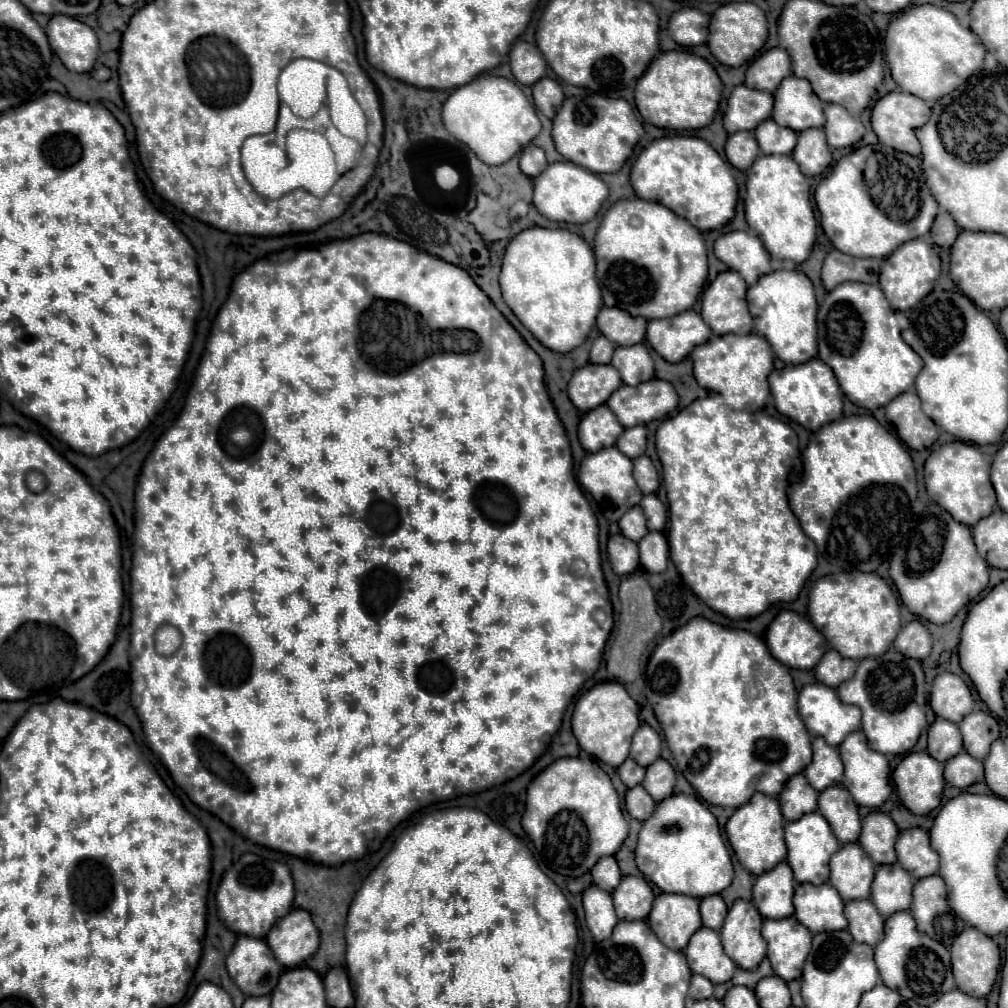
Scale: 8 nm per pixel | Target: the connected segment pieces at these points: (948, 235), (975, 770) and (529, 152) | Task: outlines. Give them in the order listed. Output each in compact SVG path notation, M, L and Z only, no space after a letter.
M940 209L940 213L936 215L936 221L932 225L932 241L944 249L950 249L952 243L956 241L958 235L958 225L954 223L952 215L948 215L948 211Z
M962 751L960 755L956 755L956 757L948 759L948 763L944 763L944 779L952 787L966 789L968 785L984 779L982 761L972 759L972 755Z
M528 145L522 155L520 155L520 171L528 177L538 177L544 169L548 167L548 161L546 161L546 153L536 147L536 145Z

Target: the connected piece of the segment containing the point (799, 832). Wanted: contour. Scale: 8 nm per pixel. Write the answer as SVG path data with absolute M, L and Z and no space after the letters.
M818 811L802 815L798 821L792 821L784 827L784 839L786 839L786 847L788 847L786 861L790 863L790 867L794 871L794 879L798 883L812 883L812 885L826 883L828 875L830 875L828 859L832 853L836 853L840 849L840 843L834 837L828 821Z

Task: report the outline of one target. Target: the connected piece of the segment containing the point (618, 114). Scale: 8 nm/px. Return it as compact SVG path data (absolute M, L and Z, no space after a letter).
M590 95L590 99L568 97L552 123L556 151L564 159L590 169L592 173L616 173L632 155L638 139L644 135L644 127L626 99L610 99L602 95Z

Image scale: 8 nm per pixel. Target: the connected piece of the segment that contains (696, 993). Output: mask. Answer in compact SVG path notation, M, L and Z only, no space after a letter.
M692 975L690 991L688 991L692 999L710 999L712 997L712 991L714 991L714 985L706 977Z

